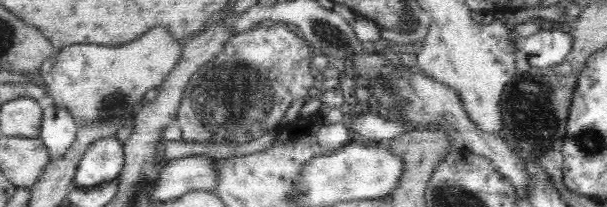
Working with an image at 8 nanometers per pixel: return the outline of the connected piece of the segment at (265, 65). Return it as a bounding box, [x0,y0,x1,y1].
[176,23,314,145]

